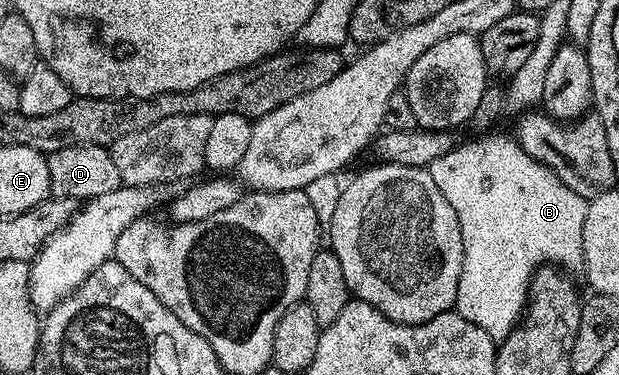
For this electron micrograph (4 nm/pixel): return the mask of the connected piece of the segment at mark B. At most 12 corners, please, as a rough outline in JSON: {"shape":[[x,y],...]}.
{"shape":[[515,138],[427,170],[458,217],[454,309],[492,339],[536,268],[583,268],[588,200]]}

